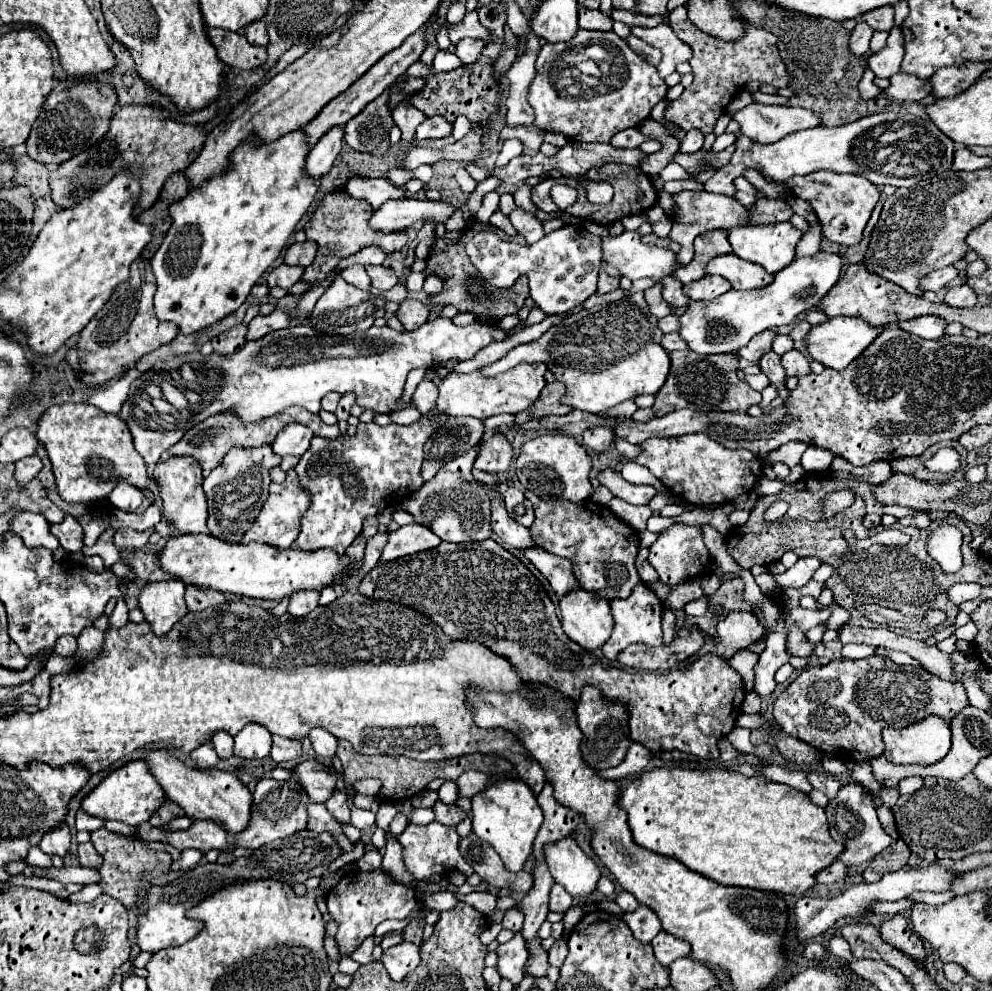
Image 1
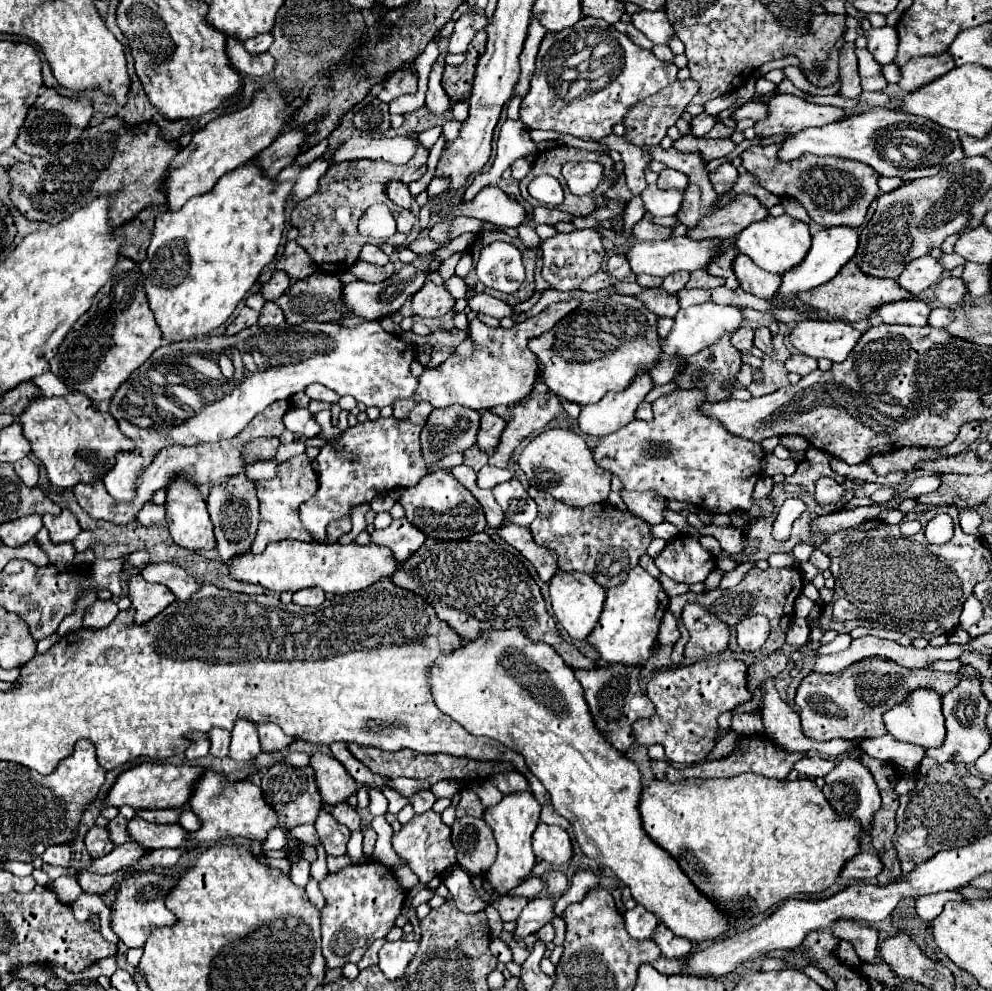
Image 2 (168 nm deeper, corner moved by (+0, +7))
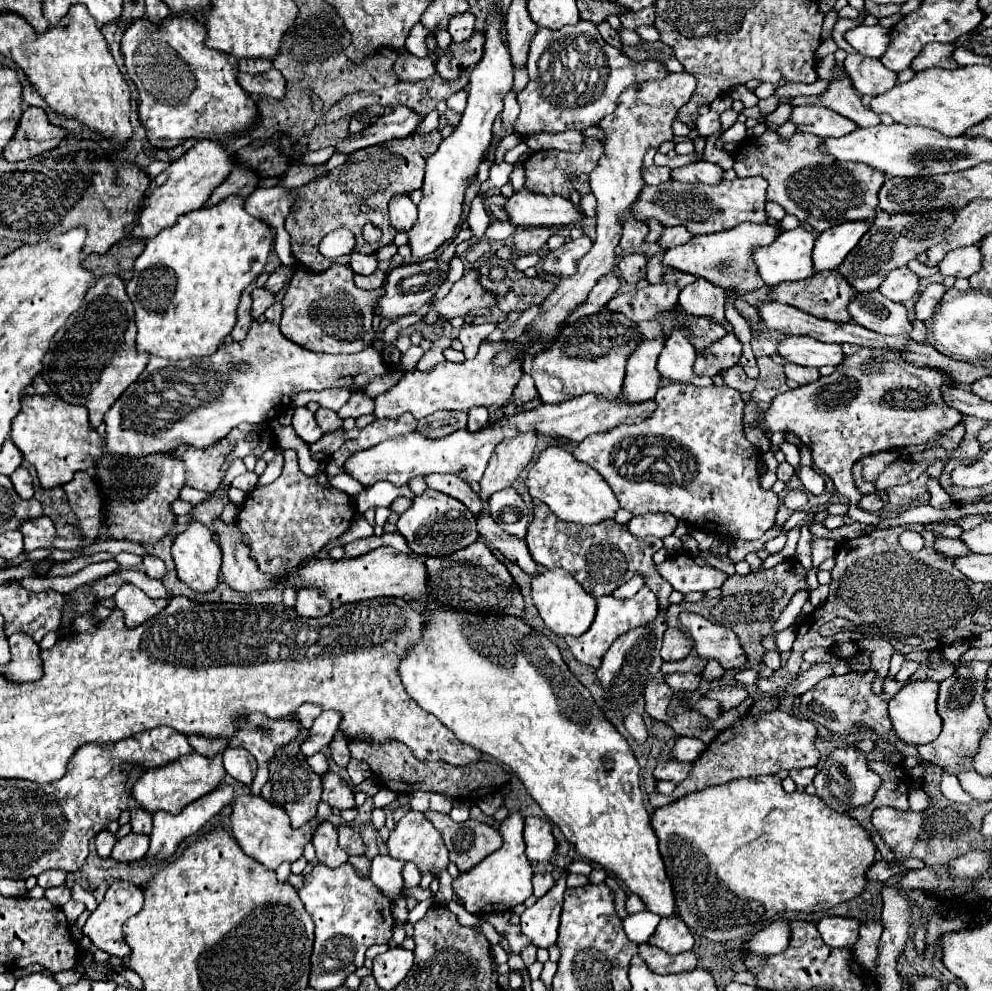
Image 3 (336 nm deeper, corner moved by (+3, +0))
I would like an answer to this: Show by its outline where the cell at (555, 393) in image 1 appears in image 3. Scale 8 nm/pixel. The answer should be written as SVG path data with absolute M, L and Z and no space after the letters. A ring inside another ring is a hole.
M531 433L517 435L513 439L503 441L497 445L481 483L481 503L487 503L489 497L495 491L501 491L505 487L511 487L513 481L519 477L519 473L525 469L525 465L531 461L535 451L537 437Z

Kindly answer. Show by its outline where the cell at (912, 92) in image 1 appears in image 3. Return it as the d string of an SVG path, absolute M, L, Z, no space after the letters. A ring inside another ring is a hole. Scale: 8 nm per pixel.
M927 43L921 53L911 63L913 71L923 71L927 67L943 67L943 69L955 69L959 67L953 59L955 45L953 43Z

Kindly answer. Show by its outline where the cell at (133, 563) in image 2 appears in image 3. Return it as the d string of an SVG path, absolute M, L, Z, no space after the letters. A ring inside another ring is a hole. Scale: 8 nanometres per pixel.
M147 555L147 557L143 557L143 569L145 569L145 573L149 573L151 577L155 577L155 579L161 579L161 581L163 581L163 577L165 577L165 573L167 573L167 569L165 569L165 563L163 563L161 559L153 557L153 555Z

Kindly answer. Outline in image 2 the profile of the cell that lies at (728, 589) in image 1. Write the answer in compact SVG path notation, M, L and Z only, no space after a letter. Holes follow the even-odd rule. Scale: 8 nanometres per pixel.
M752 568L744 580L734 586L734 588L728 588L728 590L722 590L722 588L716 588L716 590L710 590L710 592L704 592L704 594L694 594L694 592L688 592L684 596L674 596L670 598L670 604L668 608L674 612L676 616L678 629L680 632L680 638L673 646L672 650L672 664L674 666L681 665L684 660L684 648L689 640L689 632L685 628L681 620L680 613L686 604L702 604L704 608L708 608L714 616L718 616L720 620L724 620L724 624L728 626L734 626L736 622L744 620L746 616L752 616L752 614L762 614L770 620L770 636L766 640L766 644L756 652L756 656L768 656L772 654L774 650L782 648L784 640L786 640L786 630L794 618L794 600L798 598L800 590L802 590L804 582L802 582L802 574L796 570L796 568L768 568L768 570L758 570L758 568Z

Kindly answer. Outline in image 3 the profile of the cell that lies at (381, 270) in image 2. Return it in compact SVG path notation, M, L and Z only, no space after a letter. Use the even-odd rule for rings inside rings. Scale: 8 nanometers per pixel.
M375 271L375 273L371 273L371 275L355 275L355 285L359 287L359 289L379 289L381 285L383 285L383 281L385 281L385 273L383 271Z

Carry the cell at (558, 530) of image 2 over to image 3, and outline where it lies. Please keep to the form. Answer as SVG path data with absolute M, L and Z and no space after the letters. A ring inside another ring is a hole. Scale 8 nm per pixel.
M533 501L533 503L535 503L533 521L527 527L525 541L535 563L539 563L545 569L561 567L569 571L575 577L575 581L581 583L583 589L593 597L611 595L615 587L629 581L633 575L643 575L647 579L648 587L657 595L659 607L661 609L669 607L667 599L673 587L669 587L669 583L657 575L657 567L653 563L655 551L663 547L661 539L657 537L639 539L631 535L625 525L619 525L613 519L603 521L599 525L581 527L581 525L557 519L545 503L541 501Z

